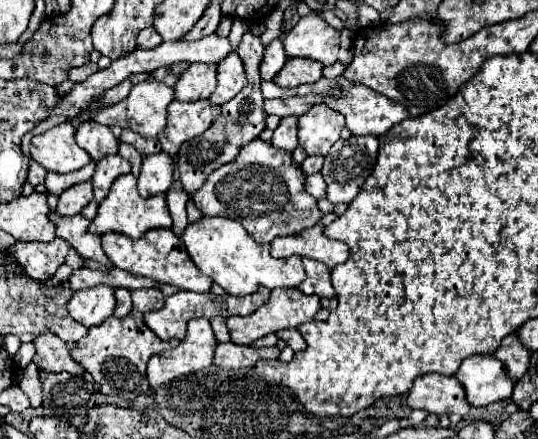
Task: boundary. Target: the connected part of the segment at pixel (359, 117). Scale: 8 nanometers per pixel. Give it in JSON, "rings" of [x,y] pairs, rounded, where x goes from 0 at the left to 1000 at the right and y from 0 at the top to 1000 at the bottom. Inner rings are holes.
{"rings":[[[630,173],[630,200],[634,200],[634,219],[619,223],[612,210],[619,205],[619,182],[612,178],[593,178],[586,191],[578,191],[578,210],[582,214],[597,214],[604,223],[604,237],[626,255],[634,255],[645,273],[645,292],[660,305],[660,310],[678,310],[678,305],[690,305],[690,310],[708,310],[716,305],[727,287],[749,278],[753,269],[760,269],[760,255],[753,241],[723,228],[719,219],[682,200],[682,196],[671,196],[671,191],[656,191],[649,187],[645,178]]]}

